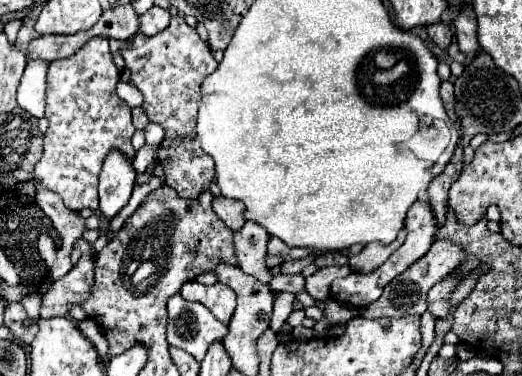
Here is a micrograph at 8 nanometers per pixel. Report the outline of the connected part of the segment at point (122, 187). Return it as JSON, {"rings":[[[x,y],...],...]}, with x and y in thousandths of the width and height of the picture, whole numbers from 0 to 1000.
{"rings":[[[215,399],[192,457],[192,564],[203,580],[218,580],[234,548],[249,532],[253,500],[261,484],[261,452],[253,441],[253,420],[230,410],[230,399]]]}

